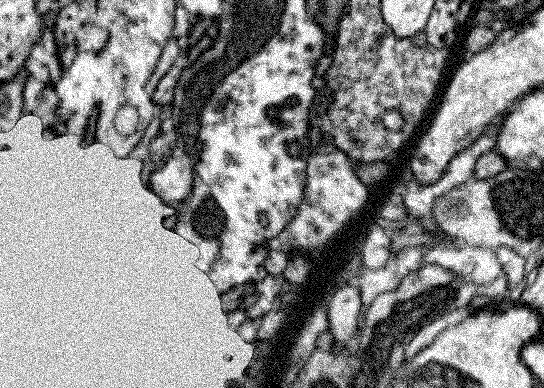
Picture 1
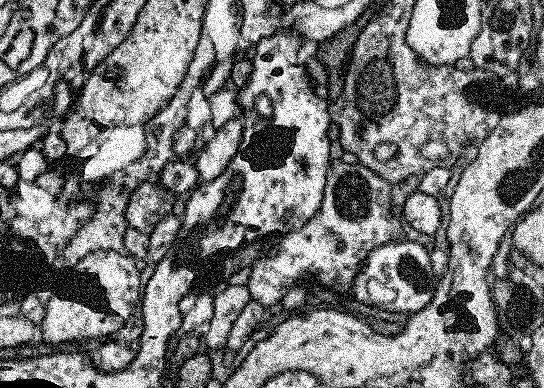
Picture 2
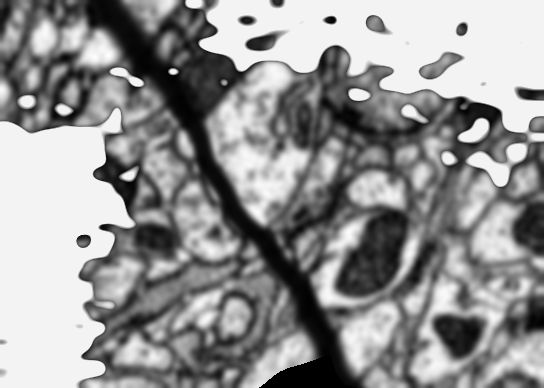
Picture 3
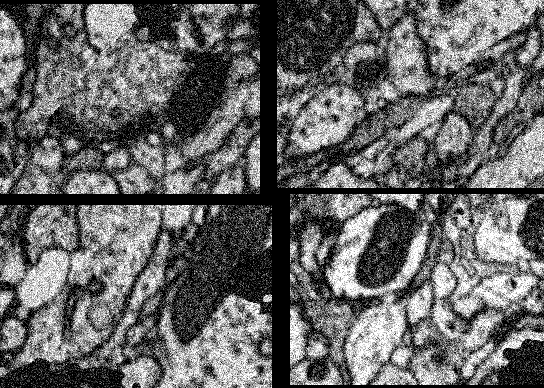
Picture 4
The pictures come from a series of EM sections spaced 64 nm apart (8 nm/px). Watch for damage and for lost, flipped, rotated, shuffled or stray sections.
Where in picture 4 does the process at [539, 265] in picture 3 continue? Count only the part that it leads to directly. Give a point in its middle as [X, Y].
[539, 267]

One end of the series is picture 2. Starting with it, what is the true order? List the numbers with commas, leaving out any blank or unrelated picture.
2, 1, 4, 3

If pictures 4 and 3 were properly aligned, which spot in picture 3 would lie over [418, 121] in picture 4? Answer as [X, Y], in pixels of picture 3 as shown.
[197, 310]

